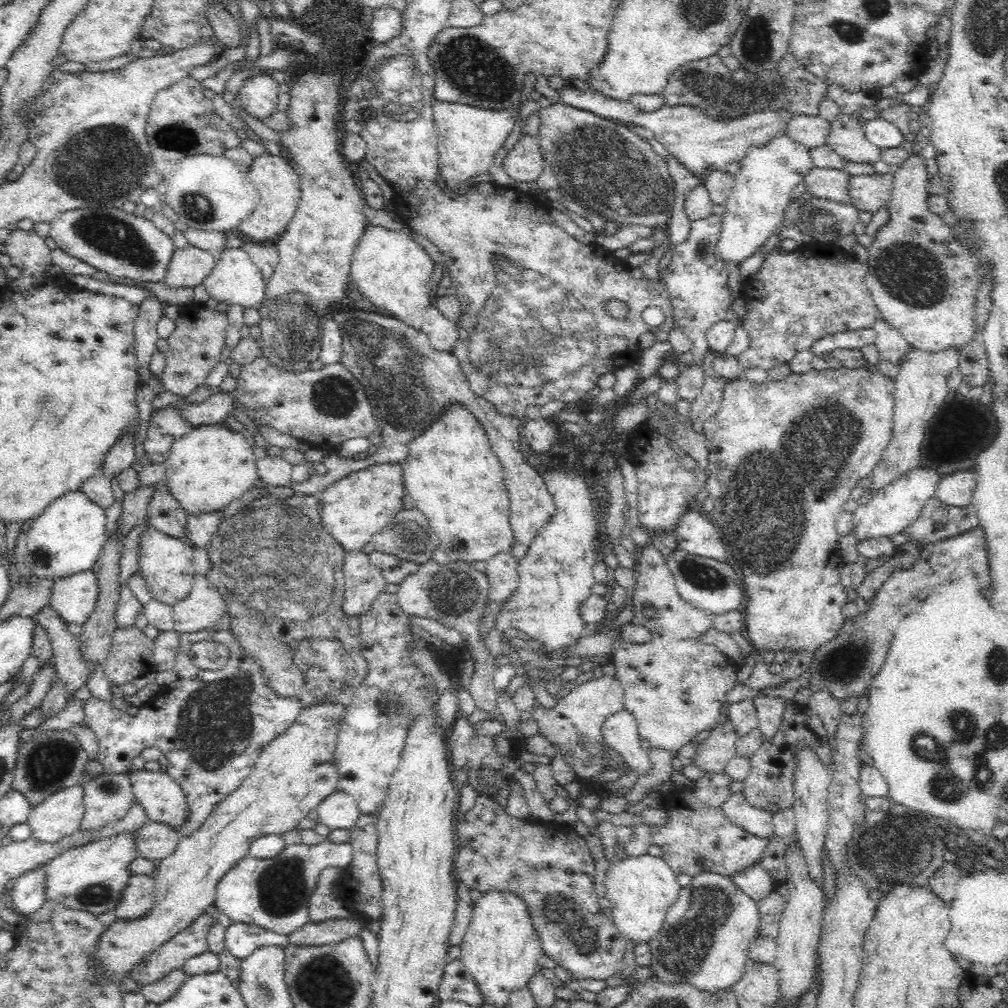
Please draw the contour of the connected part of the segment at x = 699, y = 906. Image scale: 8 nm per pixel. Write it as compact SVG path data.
M702 872L693 876L690 886L681 888L678 897L666 914L666 918L658 934L648 942L650 947L650 968L664 984L691 984L698 990L712 994L732 988L745 972L750 942L758 935L760 911L757 902L742 893L732 883L732 878Z

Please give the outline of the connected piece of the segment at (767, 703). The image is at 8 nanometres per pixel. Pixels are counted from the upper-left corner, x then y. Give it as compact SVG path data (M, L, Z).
M759 695L753 698L758 721L757 728L764 739L772 739L782 722L783 712L788 706L795 705L793 701L780 697Z

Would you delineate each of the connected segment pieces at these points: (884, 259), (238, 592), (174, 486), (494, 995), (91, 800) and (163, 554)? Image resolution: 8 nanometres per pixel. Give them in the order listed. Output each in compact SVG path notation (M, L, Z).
M910 155L894 168L892 193L887 204L889 220L867 248L867 271L863 283L870 291L879 316L898 330L912 349L933 354L947 348L958 350L969 340L979 337L975 330L974 311L981 277L974 256L954 237L952 227L928 209L927 200L930 195L926 184L929 176L924 167L925 158L918 156L920 155Z
M294 494L288 498L277 498L274 496L265 496L254 499L236 514L230 518L222 520L218 528L218 532L214 534L214 538L205 547L209 559L211 560L211 569L205 574L207 579L216 585L222 598L226 604L226 614L229 614L229 630L234 633L237 643L244 649L246 654L260 664L262 673L266 679L270 690L273 690L278 696L288 698L288 696L297 696L302 698L302 690L304 684L310 690L310 698L302 700L304 707L312 706L318 702L333 702L334 704L342 704L348 706L352 702L352 696L356 692L356 688L365 680L369 672L368 661L363 657L362 647L360 644L360 619L358 615L346 617L342 612L342 602L344 596L345 578L343 573L345 550L332 536L326 532L319 515L319 496L317 495L298 495Z
M221 424L196 427L174 442L165 464L167 489L189 516L222 511L259 479L257 458L244 436Z
M508 891L482 893L473 908L461 949L465 972L477 984L486 1004L496 1007L506 1007L510 992L529 984L540 967L538 959L543 955L526 903Z
M106 774L82 783L84 787L85 811L81 820L79 830L98 830L106 826L109 822L114 822L124 818L124 815L130 810L134 802L134 793L132 792L132 781L128 774Z
M153 527L140 536L138 571L149 587L151 595L162 604L180 602L190 592L196 574L192 559L193 548L186 541L171 538Z

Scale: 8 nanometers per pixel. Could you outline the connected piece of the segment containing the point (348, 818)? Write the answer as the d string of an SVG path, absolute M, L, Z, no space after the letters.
M340 790L324 797L315 810L318 822L328 826L331 831L351 828L361 815L354 797Z

